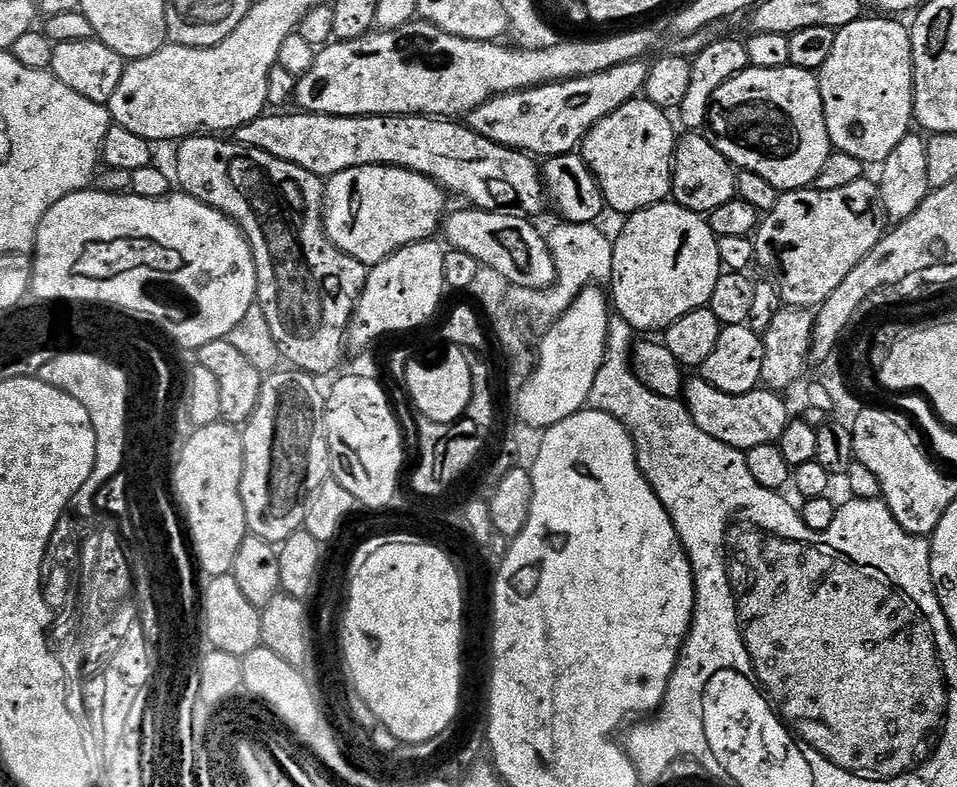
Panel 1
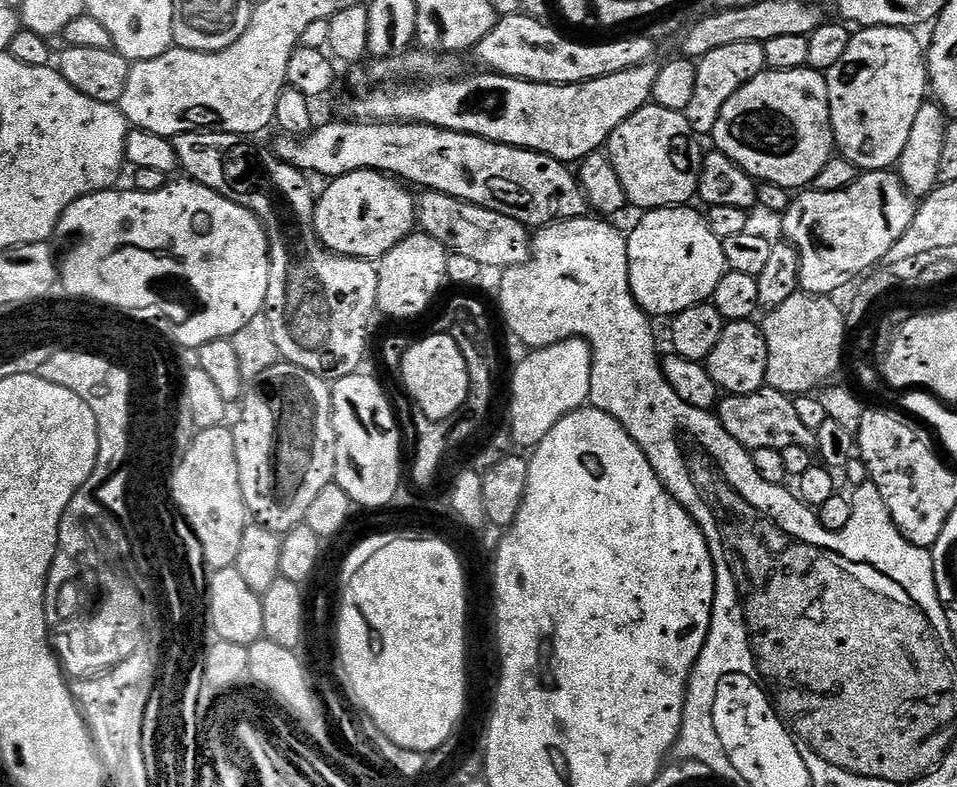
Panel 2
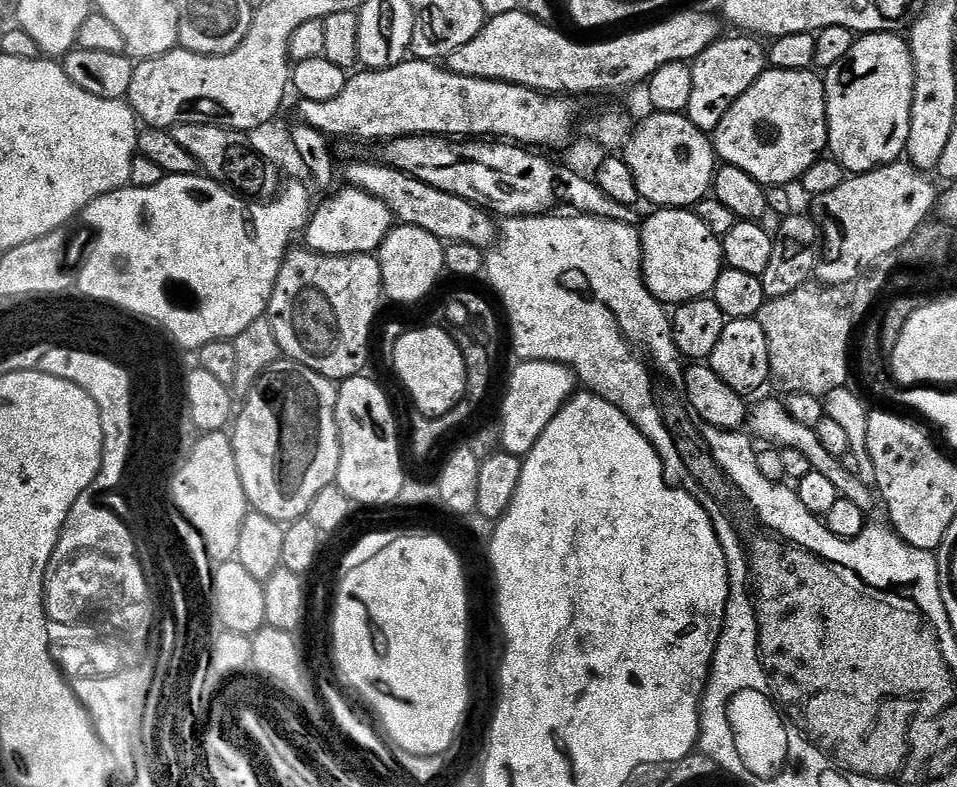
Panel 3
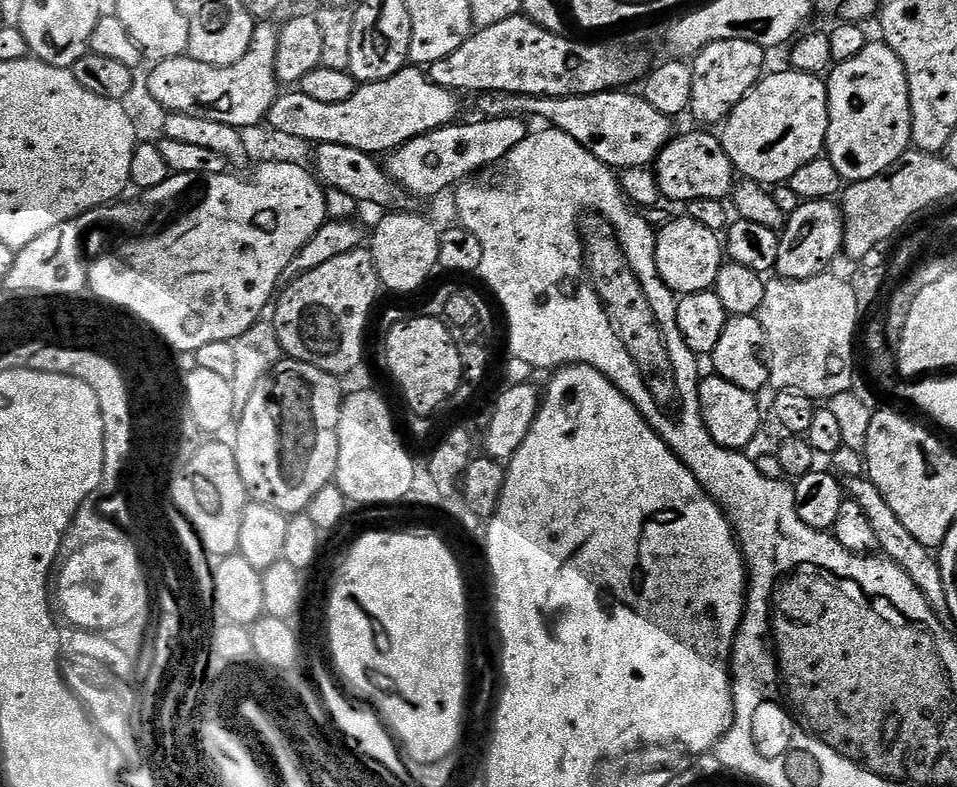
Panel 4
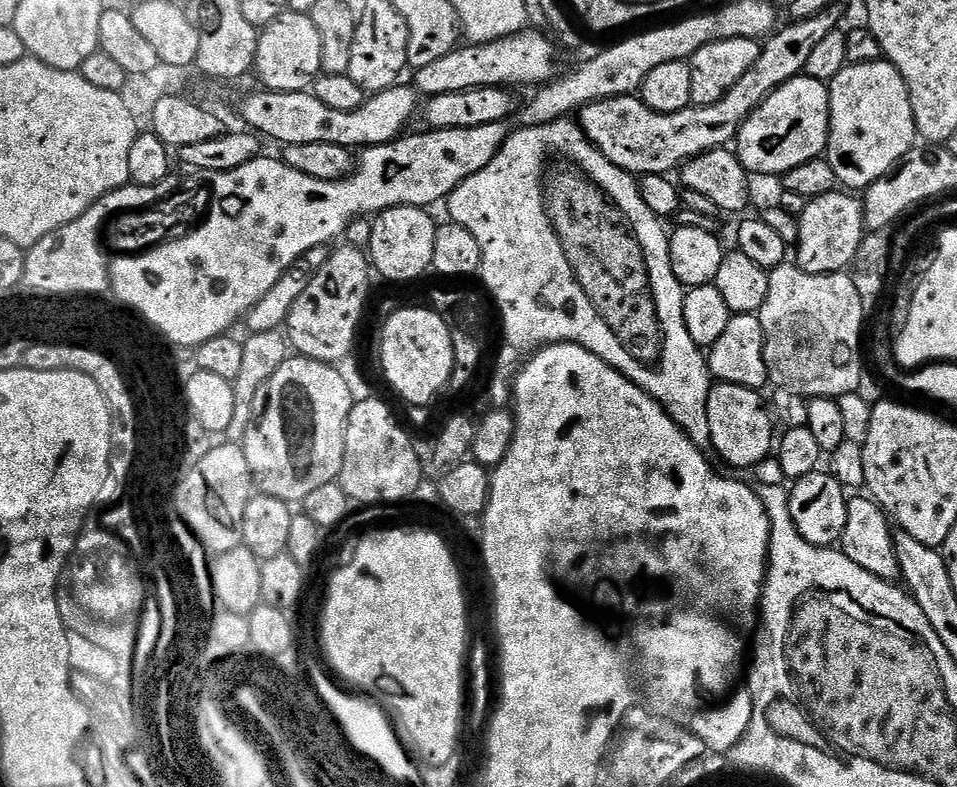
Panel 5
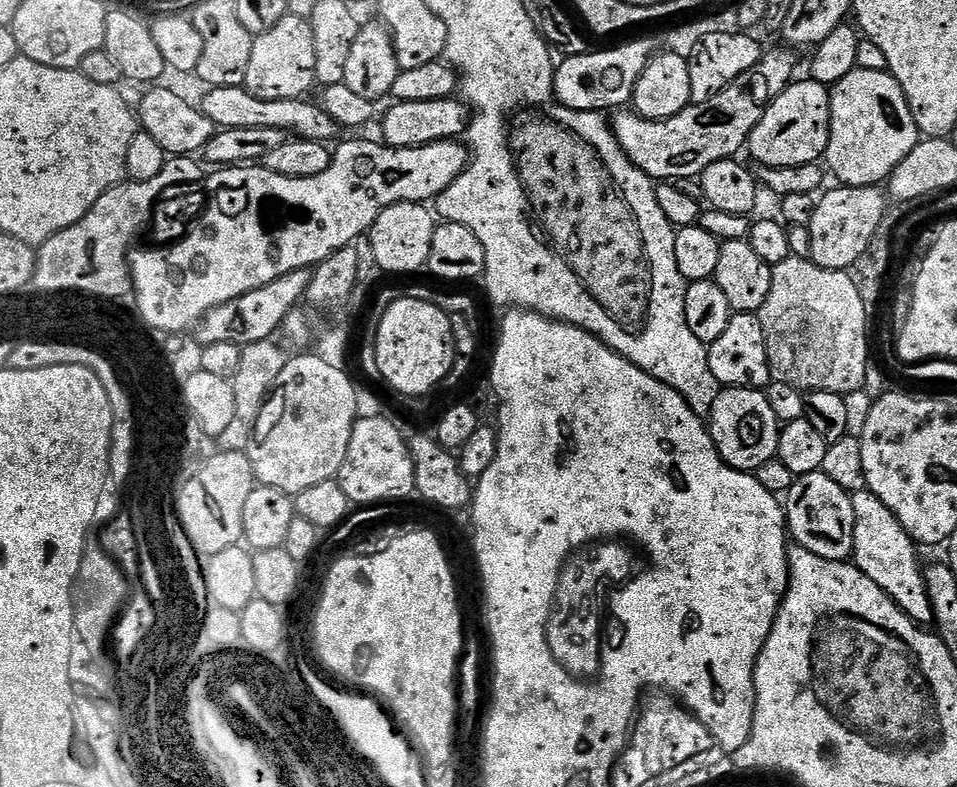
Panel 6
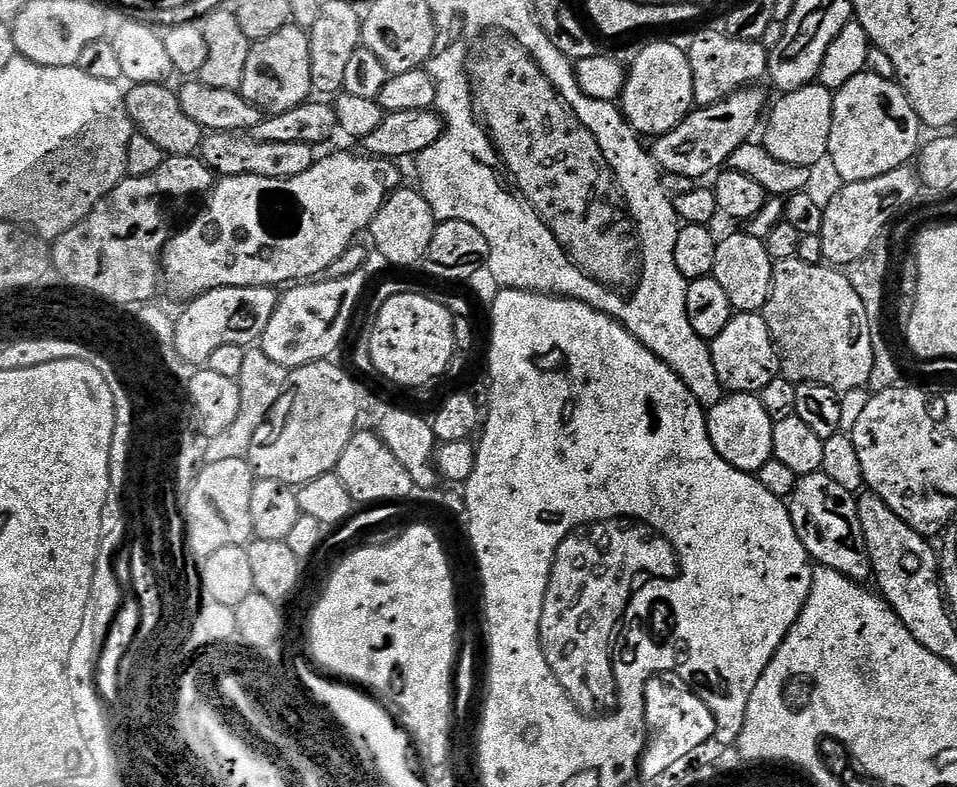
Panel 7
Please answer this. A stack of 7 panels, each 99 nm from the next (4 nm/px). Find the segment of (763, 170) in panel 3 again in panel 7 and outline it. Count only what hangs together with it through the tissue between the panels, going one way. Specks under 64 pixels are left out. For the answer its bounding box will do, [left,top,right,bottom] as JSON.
[762,82,833,169]

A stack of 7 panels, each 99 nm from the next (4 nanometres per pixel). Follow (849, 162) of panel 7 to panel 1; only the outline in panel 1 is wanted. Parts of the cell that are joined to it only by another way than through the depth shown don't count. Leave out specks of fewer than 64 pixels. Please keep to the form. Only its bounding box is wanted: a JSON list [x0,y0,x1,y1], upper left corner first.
[818,18,914,166]

